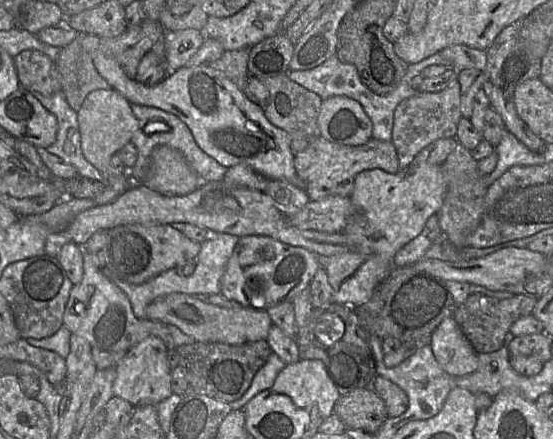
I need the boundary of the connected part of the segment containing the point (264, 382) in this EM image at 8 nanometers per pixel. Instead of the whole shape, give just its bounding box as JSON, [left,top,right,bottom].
[229,351,287,410]

